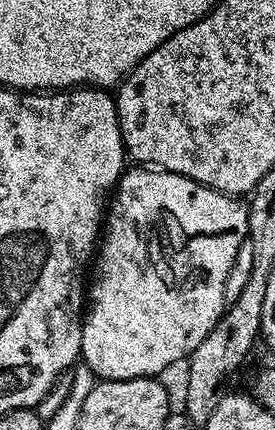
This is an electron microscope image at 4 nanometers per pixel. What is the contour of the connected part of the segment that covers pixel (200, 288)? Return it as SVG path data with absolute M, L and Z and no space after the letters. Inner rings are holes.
M127 168L119 176L109 205L105 210L105 229L97 246L97 257L93 262L93 277L89 282L89 305L83 320L82 361L87 365L96 379L129 380L130 378L149 378L162 375L162 370L170 368L174 362L182 363L190 356L209 332L217 324L225 311L225 280L229 280L229 268L237 260L237 252L248 241L247 209L238 197L223 194L199 182L189 180L180 174L174 174L162 168Z

